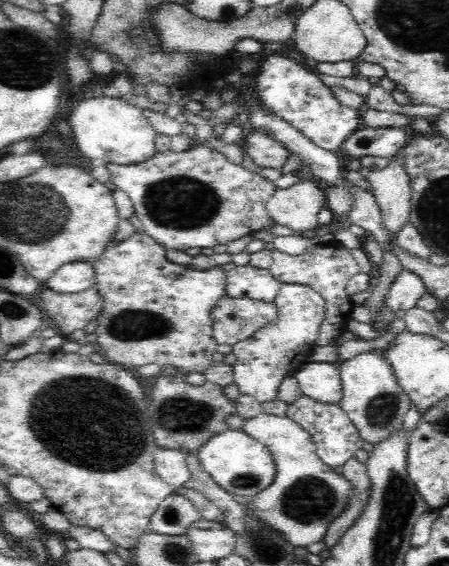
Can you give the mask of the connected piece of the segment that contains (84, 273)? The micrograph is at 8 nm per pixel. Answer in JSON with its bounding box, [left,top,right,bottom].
[42,260,95,294]

